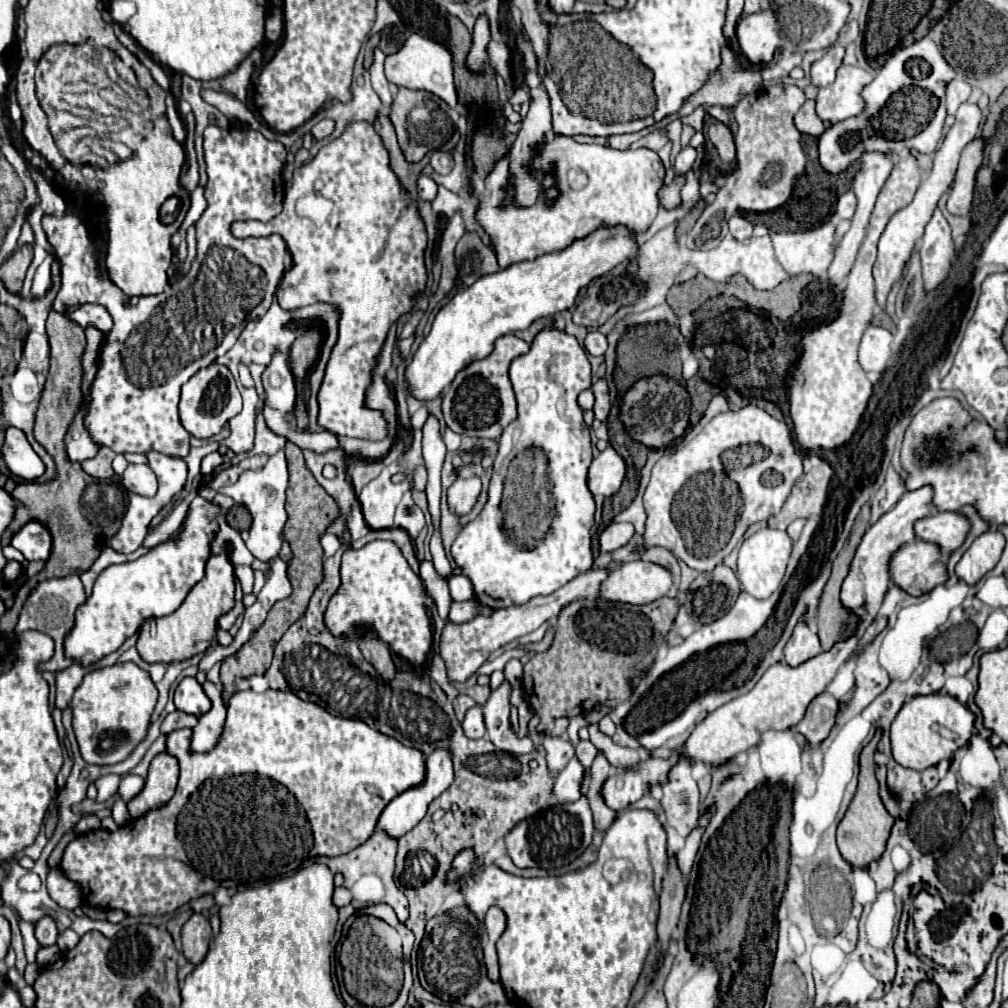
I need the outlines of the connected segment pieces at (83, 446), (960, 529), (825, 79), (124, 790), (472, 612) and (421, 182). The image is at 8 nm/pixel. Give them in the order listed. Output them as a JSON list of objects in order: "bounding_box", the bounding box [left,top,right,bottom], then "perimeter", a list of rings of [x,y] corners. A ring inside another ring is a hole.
[{"bounding_box":[66,425,98,461],"perimeter":[[[70,425],[68,433],[66,433],[66,449],[68,449],[68,457],[72,461],[84,461],[84,459],[92,459],[98,453],[98,445],[92,441],[90,433],[86,431],[84,425]]]},{"bounding_box":[914,511,970,553],"perimeter":[[[946,511],[928,515],[914,525],[916,537],[938,545],[942,553],[956,551],[964,543],[968,529],[970,523],[962,513],[946,513]]]},{"bounding_box":[810,33,844,87],"perimeter":[[[840,33],[836,45],[820,61],[814,61],[810,67],[810,81],[814,87],[826,87],[834,81],[836,69],[842,65],[842,55],[844,55],[844,43]]]},{"bounding_box":[118,775,144,803],"perimeter":[[[124,775],[122,781],[120,781],[120,789],[118,789],[118,795],[128,803],[132,801],[144,787],[144,779],[138,777],[138,775]]]},{"bounding_box":[448,599,480,623],"perimeter":[[[472,599],[468,601],[452,601],[450,605],[450,615],[448,619],[454,623],[466,623],[470,619],[474,619],[480,613],[480,605]]]},{"bounding_box":[418,175,438,201],"perimeter":[[[420,175],[418,179],[418,197],[422,201],[434,201],[434,197],[438,195],[438,185],[436,181],[432,181],[432,177]]]}]

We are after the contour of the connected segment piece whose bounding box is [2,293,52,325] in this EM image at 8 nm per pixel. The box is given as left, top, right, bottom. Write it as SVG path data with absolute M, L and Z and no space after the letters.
M4 293L2 301L4 301L4 303L8 303L8 305L12 305L12 307L16 307L16 309L18 309L18 313L22 313L24 321L26 321L26 323L30 323L30 325L38 325L38 323L42 325L42 323L46 321L46 317L48 317L50 307L52 307L52 295L42 297L42 299L26 301L26 299L18 297L18 295Z

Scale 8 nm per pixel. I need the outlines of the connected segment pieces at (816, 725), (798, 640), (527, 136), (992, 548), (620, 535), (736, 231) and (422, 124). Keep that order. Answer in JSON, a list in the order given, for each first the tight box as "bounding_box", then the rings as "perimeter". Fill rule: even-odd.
[{"bounding_box":[796,693,838,749],"perimeter":[[[820,693],[810,705],[804,719],[796,725],[798,731],[808,739],[808,745],[814,749],[828,737],[834,727],[834,719],[838,713],[838,701],[828,693]]]},{"bounding_box":[784,621,820,665],"perimeter":[[[800,621],[790,637],[790,641],[784,647],[784,657],[788,665],[800,665],[802,661],[808,661],[814,657],[814,653],[820,653],[820,641],[818,635],[808,627],[804,621]]]},{"bounding_box":[512,55,552,165],"perimeter":[[[534,55],[532,61],[534,63],[524,73],[524,81],[528,85],[528,95],[530,95],[530,109],[528,115],[522,119],[522,127],[512,145],[514,161],[522,161],[522,165],[526,165],[526,153],[530,153],[530,145],[536,145],[538,141],[542,141],[542,137],[546,137],[546,133],[552,131],[550,99],[538,75],[538,63]]]},{"bounding_box":[956,529,1004,585],"perimeter":[[[988,529],[980,537],[974,539],[974,543],[968,547],[968,551],[962,555],[962,559],[956,563],[956,575],[968,585],[976,585],[988,571],[992,571],[1002,555],[1004,549],[1004,535],[996,529]]]},{"bounding_box":[600,523,634,553],"perimeter":[[[610,523],[600,535],[600,551],[612,553],[614,549],[626,545],[632,539],[632,535],[634,535],[632,523]]]},{"bounding_box":[730,215,752,239],"perimeter":[[[734,215],[730,221],[730,233],[734,239],[748,239],[752,235],[752,223],[748,223],[744,217],[740,215]]]},{"bounding_box":[390,87,456,163],"perimeter":[[[400,87],[390,109],[390,121],[396,129],[400,149],[404,153],[404,159],[408,163],[420,161],[428,151],[440,149],[448,143],[456,129],[456,111],[448,107],[440,97],[436,97],[430,91],[412,91],[406,87]]]}]

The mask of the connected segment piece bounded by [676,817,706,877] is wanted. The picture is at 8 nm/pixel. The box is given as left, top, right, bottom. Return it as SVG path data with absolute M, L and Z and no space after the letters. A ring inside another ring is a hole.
M700 817L700 823L698 823L698 829L694 829L688 837L686 837L686 845L676 853L678 857L678 867L682 871L684 877L688 877L688 871L692 867L692 861L698 853L698 841L702 837L702 825L706 825L706 817Z

